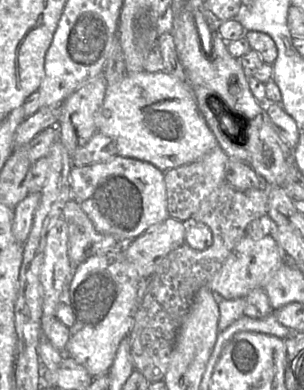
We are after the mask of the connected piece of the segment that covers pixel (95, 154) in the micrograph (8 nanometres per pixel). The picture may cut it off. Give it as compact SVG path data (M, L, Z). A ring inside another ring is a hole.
M95 133L90 140L79 147L72 156L74 167L104 162L117 156L116 142L102 134Z

